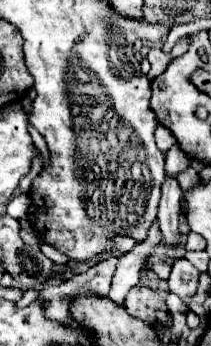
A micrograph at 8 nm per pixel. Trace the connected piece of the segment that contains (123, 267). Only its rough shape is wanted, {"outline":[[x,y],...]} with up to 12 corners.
{"outline":[[158,221],[148,239],[122,255],[112,277],[108,299],[124,305],[138,285],[144,259],[162,241]]}

